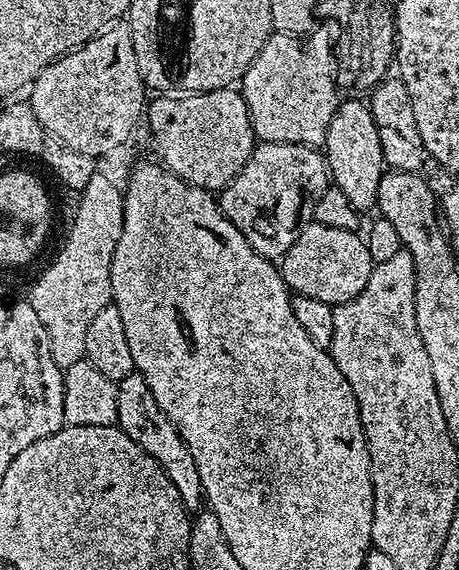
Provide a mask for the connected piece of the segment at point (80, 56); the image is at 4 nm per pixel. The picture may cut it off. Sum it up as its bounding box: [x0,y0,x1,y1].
[29,23,145,158]

